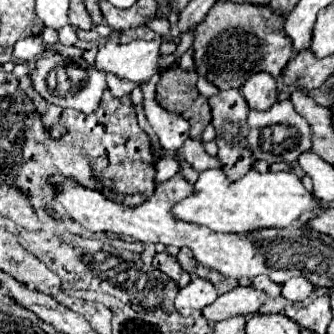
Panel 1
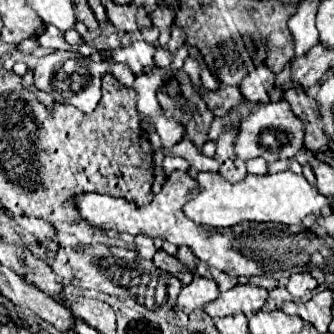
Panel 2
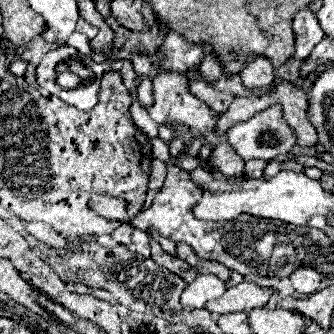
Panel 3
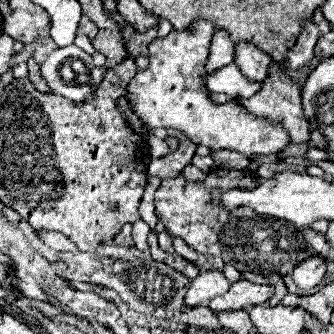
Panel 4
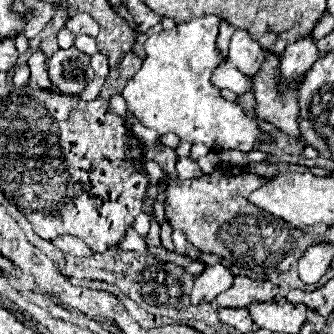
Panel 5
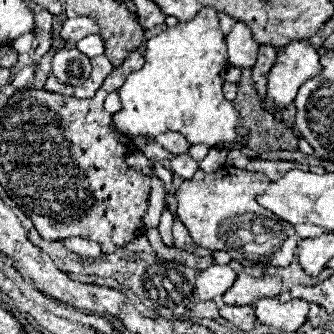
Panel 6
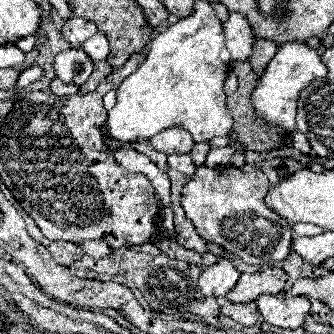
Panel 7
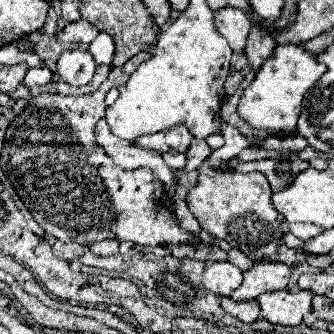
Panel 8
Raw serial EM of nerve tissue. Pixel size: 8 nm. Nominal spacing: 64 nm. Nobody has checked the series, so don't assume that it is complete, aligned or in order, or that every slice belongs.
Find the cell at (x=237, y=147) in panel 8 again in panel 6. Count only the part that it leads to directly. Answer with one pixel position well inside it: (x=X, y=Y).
(x=216, y=159)

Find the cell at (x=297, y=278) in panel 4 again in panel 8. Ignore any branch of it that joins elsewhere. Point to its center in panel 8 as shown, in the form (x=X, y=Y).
(x=333, y=239)

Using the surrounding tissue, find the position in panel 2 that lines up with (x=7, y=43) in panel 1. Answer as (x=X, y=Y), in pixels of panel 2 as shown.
(x=7, y=43)

